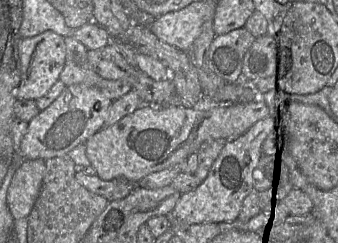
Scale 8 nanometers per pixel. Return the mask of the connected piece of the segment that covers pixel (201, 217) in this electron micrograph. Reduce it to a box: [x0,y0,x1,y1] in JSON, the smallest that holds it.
[170,116,275,225]

